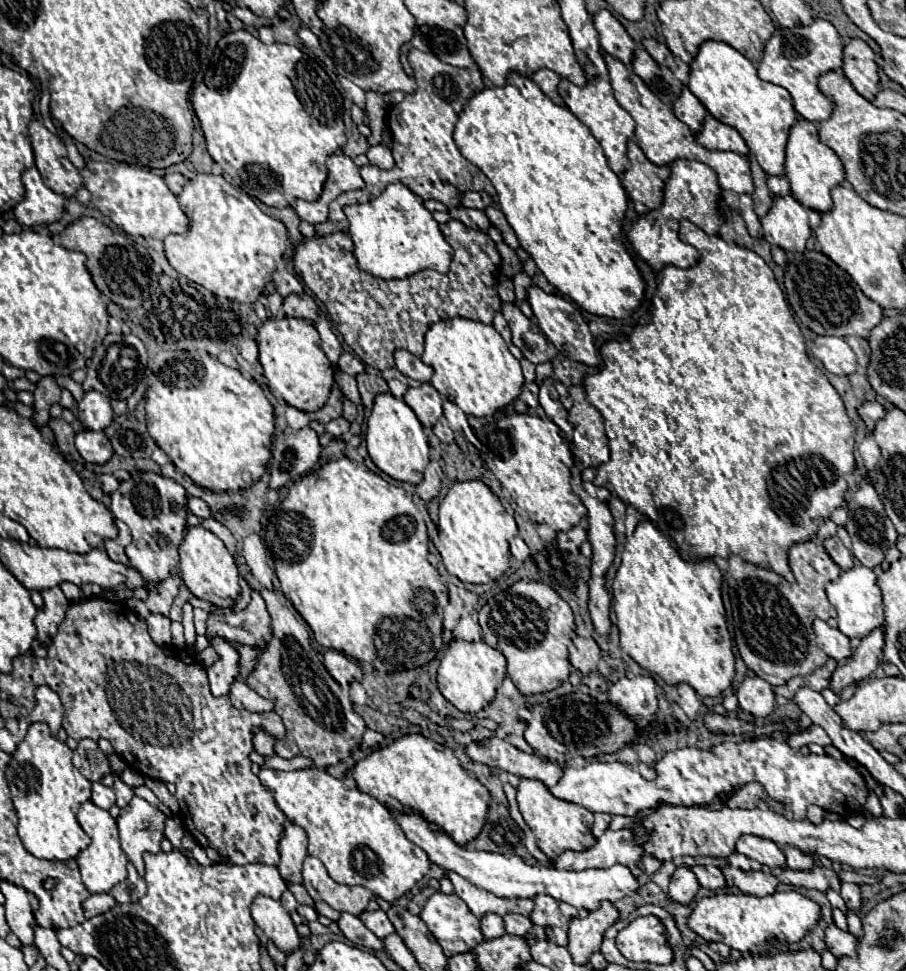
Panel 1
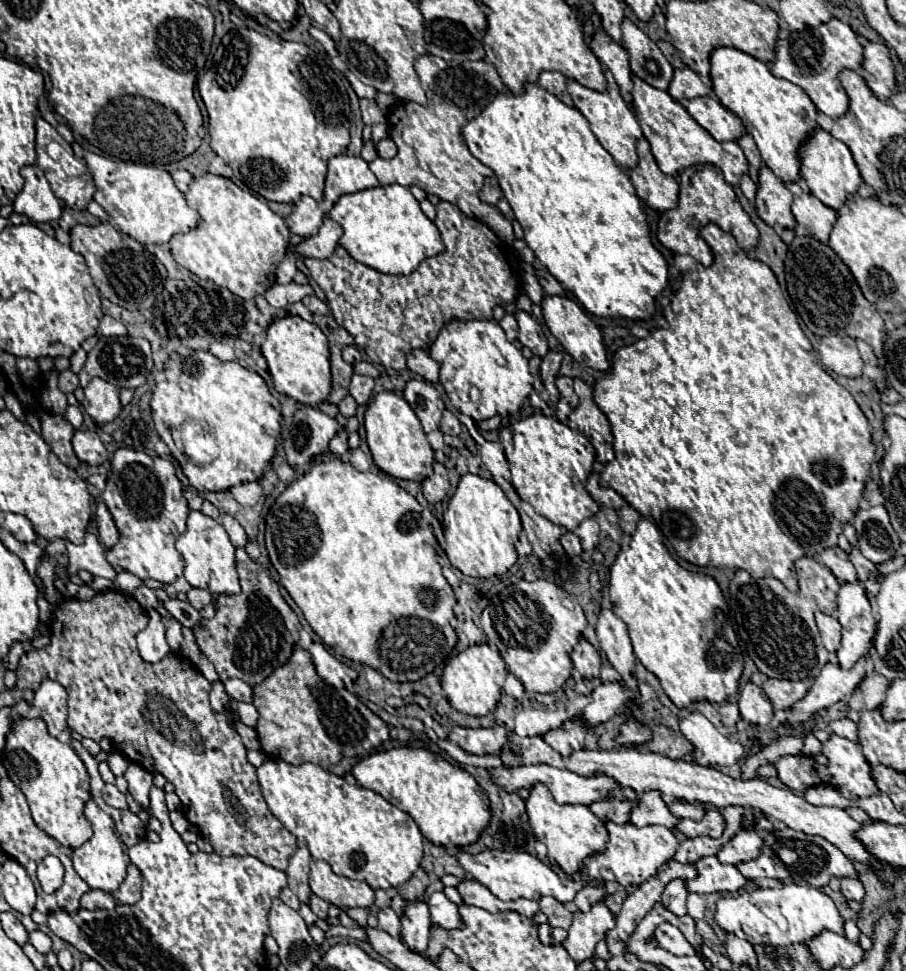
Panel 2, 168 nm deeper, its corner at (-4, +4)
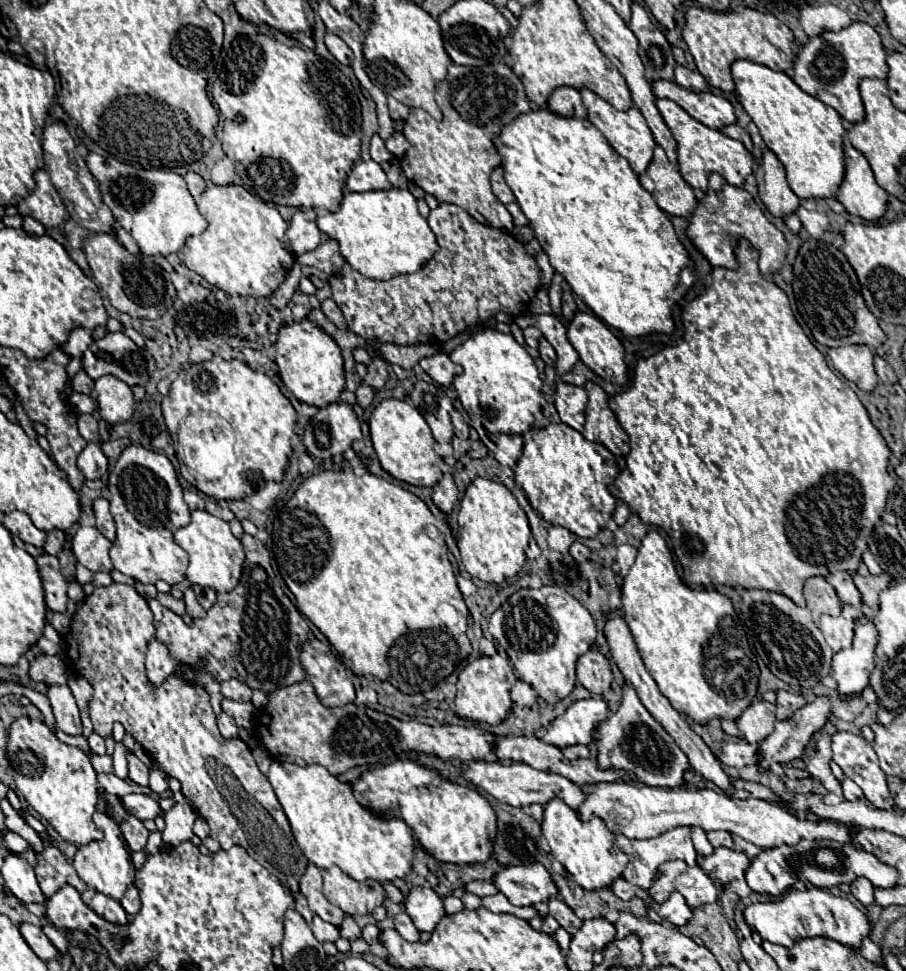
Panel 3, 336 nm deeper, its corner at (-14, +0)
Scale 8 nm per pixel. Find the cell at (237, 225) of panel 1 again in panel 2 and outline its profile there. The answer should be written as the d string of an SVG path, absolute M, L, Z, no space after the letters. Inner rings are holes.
M204 173L196 177L186 193L186 201L198 211L198 227L170 239L170 249L178 265L192 271L198 279L210 279L230 289L242 299L254 299L274 285L272 273L286 255L290 231L263 199L242 190L226 177Z

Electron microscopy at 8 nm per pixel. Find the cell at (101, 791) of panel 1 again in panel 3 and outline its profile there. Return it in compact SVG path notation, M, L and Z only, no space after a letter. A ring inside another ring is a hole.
M144 793L124 795L122 803L124 803L126 811L130 811L132 815L136 815L142 821L154 819L154 817L160 815L160 805L156 803L156 799L152 799L150 795L144 795Z

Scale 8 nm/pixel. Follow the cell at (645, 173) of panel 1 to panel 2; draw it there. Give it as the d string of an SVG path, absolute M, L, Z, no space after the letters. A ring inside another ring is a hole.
M646 139L638 141L638 165L630 171L630 179L638 197L656 211L674 209L678 203L678 179L664 175L650 151Z

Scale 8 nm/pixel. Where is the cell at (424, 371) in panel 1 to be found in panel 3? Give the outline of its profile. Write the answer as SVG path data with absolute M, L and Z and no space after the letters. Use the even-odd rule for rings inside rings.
M436 353L436 355L432 355L432 357L420 359L420 367L422 367L436 383L440 383L440 385L444 385L444 387L450 387L454 375L460 371L458 365L452 363L446 353Z

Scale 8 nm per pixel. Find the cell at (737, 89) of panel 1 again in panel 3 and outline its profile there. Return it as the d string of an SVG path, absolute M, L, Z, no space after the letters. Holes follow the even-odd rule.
M738 59L732 63L738 101L756 123L766 147L786 169L788 185L800 199L832 197L844 177L842 117L820 99L804 93L786 73Z

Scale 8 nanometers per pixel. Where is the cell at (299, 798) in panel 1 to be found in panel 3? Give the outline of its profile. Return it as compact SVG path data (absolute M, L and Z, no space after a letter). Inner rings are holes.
M274 761L268 781L290 821L292 835L302 853L320 869L338 865L356 881L374 879L378 883L402 879L414 865L416 837L398 815L380 815L362 807L348 783L338 781L322 765L298 767Z

